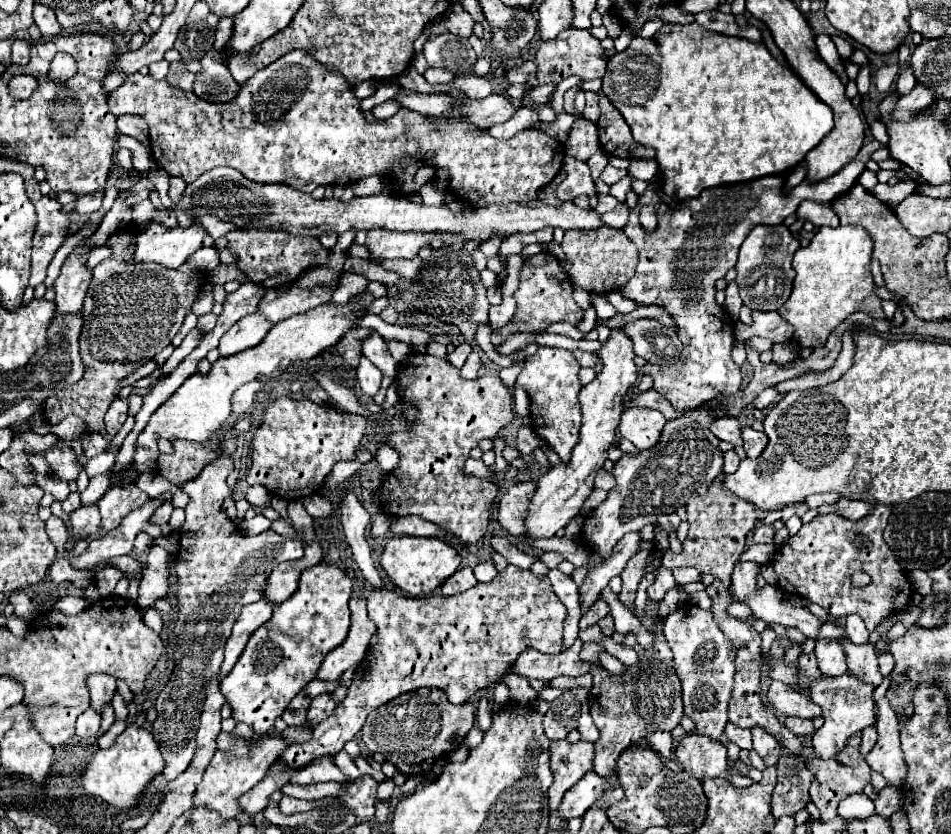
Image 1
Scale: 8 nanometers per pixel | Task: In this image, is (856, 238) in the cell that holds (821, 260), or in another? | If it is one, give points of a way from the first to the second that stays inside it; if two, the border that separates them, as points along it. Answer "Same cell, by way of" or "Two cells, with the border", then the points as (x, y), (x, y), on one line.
Same cell, by way of (840, 262)

